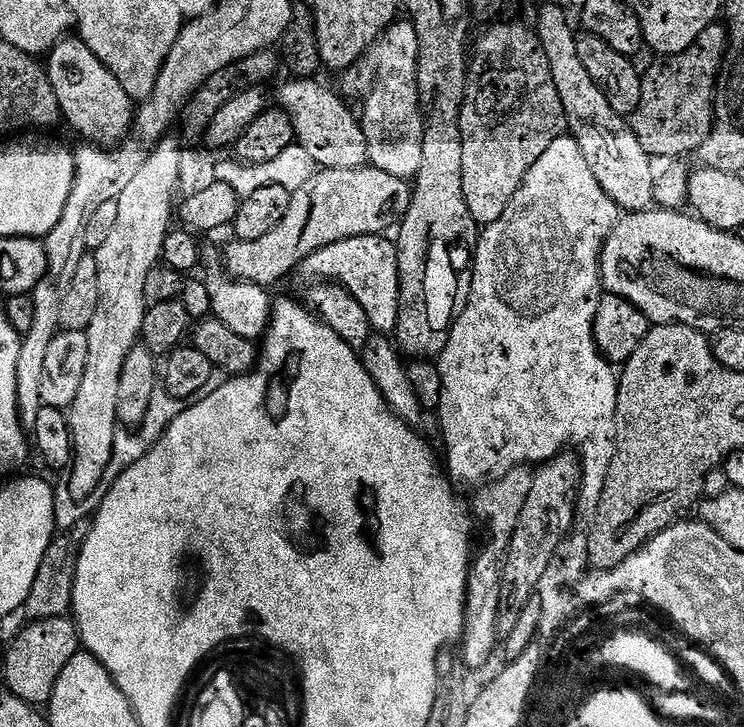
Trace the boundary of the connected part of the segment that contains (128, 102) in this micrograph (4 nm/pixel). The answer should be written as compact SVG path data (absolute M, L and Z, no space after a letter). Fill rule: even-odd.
M65 38L47 53L46 71L48 80L54 86L54 94L58 94L58 106L63 123L69 124L80 136L85 136L85 141L95 142L100 146L112 146L125 139L132 130L134 119L134 101L131 96L122 90L122 84L108 67L88 49L83 40L79 38Z

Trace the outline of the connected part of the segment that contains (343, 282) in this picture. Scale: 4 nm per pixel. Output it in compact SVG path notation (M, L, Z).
M383 235L355 236L342 242L334 242L306 258L300 265L299 275L309 276L312 282L331 282L345 288L358 300L358 306L366 310L366 318L380 334L392 334L398 322L400 301L400 275L396 245Z

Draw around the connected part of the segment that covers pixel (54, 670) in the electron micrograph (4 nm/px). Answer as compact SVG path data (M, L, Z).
M68 616L33 620L25 623L25 628L12 640L8 653L4 656L4 680L7 691L22 698L33 706L47 705L54 694L54 686L66 670L66 662L81 651L80 634L76 630L75 619Z

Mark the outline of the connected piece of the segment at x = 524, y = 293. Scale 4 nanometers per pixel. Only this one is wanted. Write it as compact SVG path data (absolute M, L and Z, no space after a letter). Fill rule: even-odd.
M565 134L550 142L546 154L542 154L542 158L538 158L538 162L530 166L522 186L516 191L514 198L510 198L510 206L506 206L506 214L502 214L498 222L487 225L479 233L472 261L470 298L462 314L454 322L446 346L438 358L442 378L442 398L438 415L440 415L440 428L444 431L444 444L448 447L446 475L453 485L460 487L461 484L464 488L479 490L510 474L510 470L525 466L539 466L546 460L553 460L562 451L578 450L580 464L584 468L584 481L580 487L578 508L581 513L595 513L598 502L602 498L602 490L606 486L606 474L610 474L610 462L616 453L616 403L620 385L617 369L609 364L608 359L596 347L592 327L602 299L600 255L606 238L614 230L616 221L621 215L621 209L617 208L616 203L608 197L606 190L598 186L598 178L594 178L590 166L586 166L586 158L582 158L582 150L578 142L572 135Z

